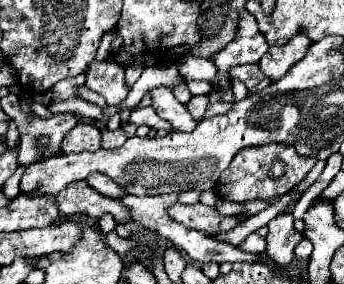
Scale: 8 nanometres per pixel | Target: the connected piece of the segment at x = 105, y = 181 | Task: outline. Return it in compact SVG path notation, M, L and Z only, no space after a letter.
M92 172L84 182L86 182L90 188L94 188L96 192L100 192L102 196L108 196L108 198L118 198L118 196L126 194L122 186L114 184L108 176L104 176L104 174L100 174L100 172Z

